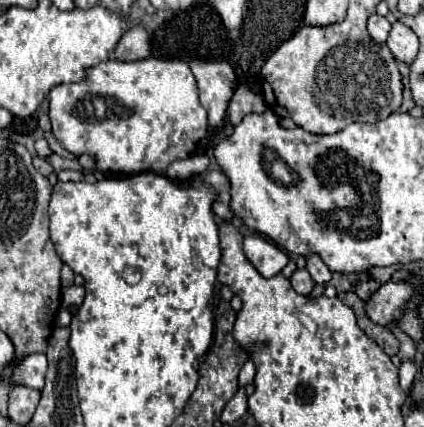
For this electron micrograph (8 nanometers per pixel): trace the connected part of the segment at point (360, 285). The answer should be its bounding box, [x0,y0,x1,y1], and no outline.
[355,279,382,301]

